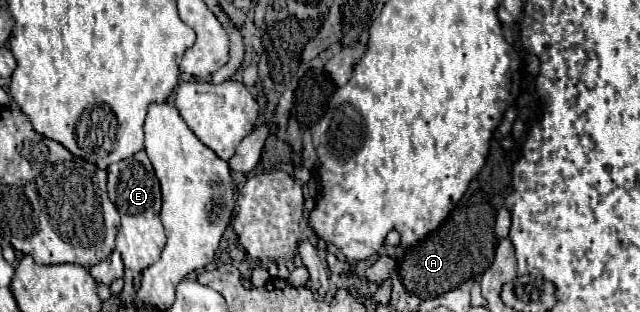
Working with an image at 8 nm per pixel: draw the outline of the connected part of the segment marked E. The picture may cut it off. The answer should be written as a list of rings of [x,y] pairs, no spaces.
[[[139,151],[125,161],[117,161],[109,165],[107,175],[109,175],[107,181],[109,199],[115,203],[121,215],[121,229],[117,233],[117,251],[121,253],[127,269],[143,271],[145,267],[153,265],[159,259],[165,247],[165,231],[159,221],[159,211],[161,211],[159,179],[155,177],[155,171],[145,151]]]

